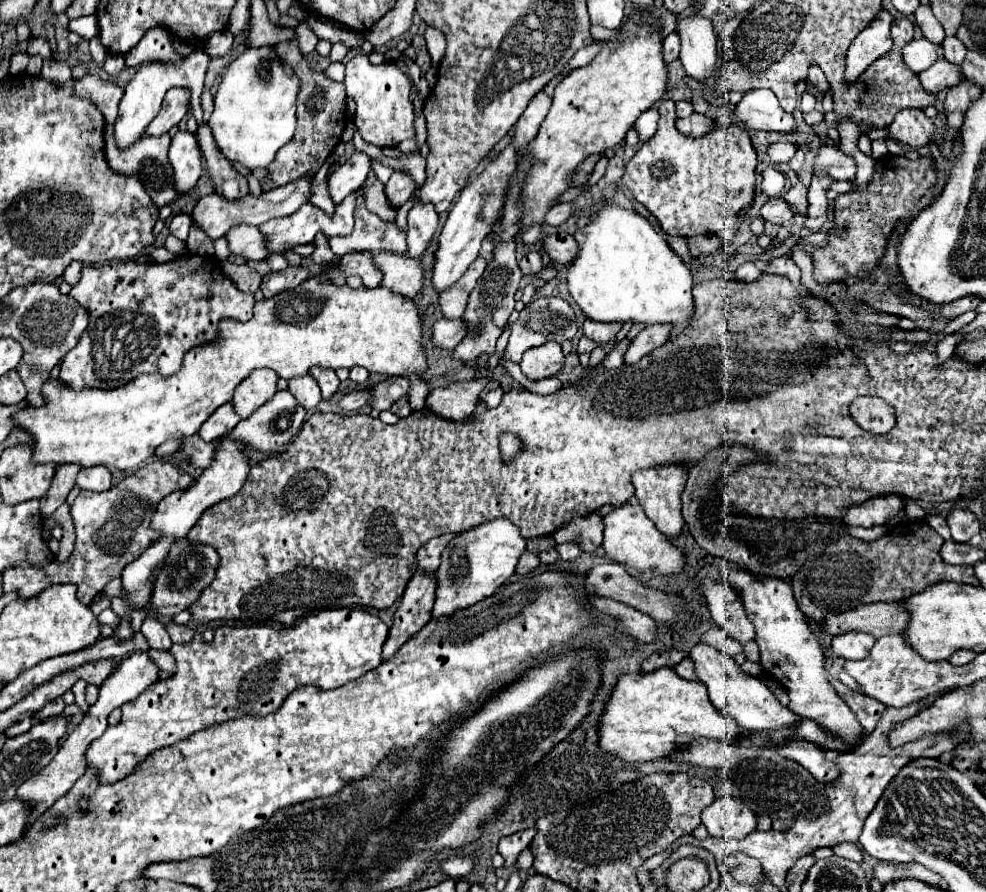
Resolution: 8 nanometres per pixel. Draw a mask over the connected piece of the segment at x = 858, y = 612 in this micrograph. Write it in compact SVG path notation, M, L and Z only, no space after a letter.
M902 601L874 603L846 611L846 615L830 615L830 619L826 619L826 627L820 627L820 631L830 637L838 637L846 631L862 631L878 639L882 635L896 635L898 631L904 631L906 623L908 617L902 609Z

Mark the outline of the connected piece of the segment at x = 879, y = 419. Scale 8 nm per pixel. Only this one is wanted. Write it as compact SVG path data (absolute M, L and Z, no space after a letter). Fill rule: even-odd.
M858 397L850 403L850 413L862 429L876 435L888 433L896 423L894 409L880 397Z

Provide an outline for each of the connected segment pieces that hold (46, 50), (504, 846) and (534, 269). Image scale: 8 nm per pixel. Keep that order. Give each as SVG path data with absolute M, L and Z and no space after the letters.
M34 37L34 41L30 43L28 51L26 51L30 57L34 55L40 55L44 61L50 61L52 59L52 53L50 53L50 47L48 47L48 41L42 39L42 37Z
M526 829L526 831L516 831L514 835L502 837L498 843L498 853L504 857L504 867L514 867L518 855L530 845L532 837L534 837L534 829Z
M536 251L526 253L524 259L520 261L520 269L522 269L524 275L536 275L536 273L540 273L544 269L544 263L542 263L540 253L536 253Z

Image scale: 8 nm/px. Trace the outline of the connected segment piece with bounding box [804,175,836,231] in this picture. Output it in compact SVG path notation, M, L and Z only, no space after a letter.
M812 175L812 183L808 189L808 219L804 221L804 227L818 231L826 223L826 209L828 209L828 189L836 183L836 179L830 179L830 175Z

